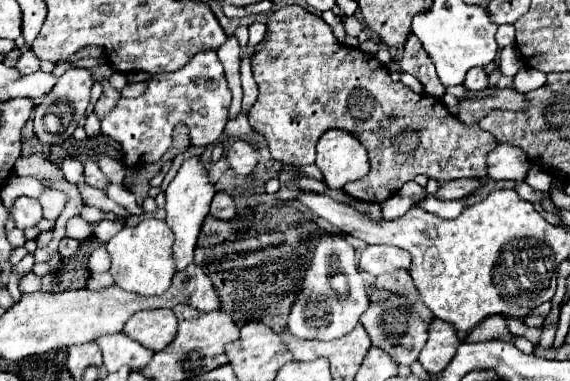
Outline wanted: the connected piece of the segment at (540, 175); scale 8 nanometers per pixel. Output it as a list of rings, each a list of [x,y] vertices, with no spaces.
[[[531,164],[531,168],[527,170],[527,176],[525,176],[523,182],[527,182],[531,188],[535,188],[535,190],[539,190],[539,192],[547,192],[547,190],[551,188],[553,178],[551,178],[545,170],[541,170],[539,166]]]

